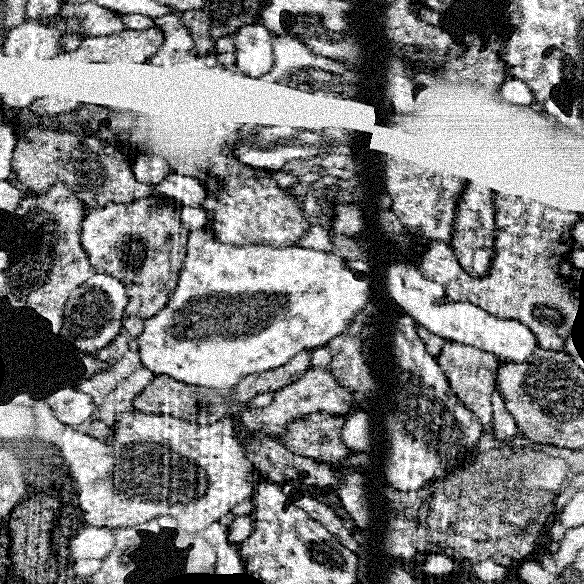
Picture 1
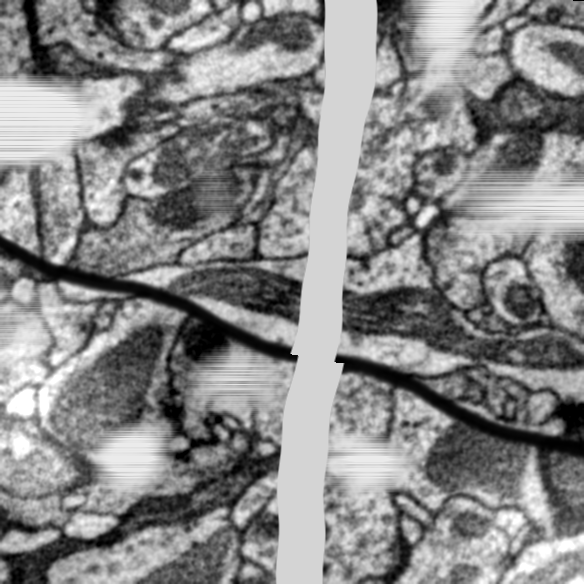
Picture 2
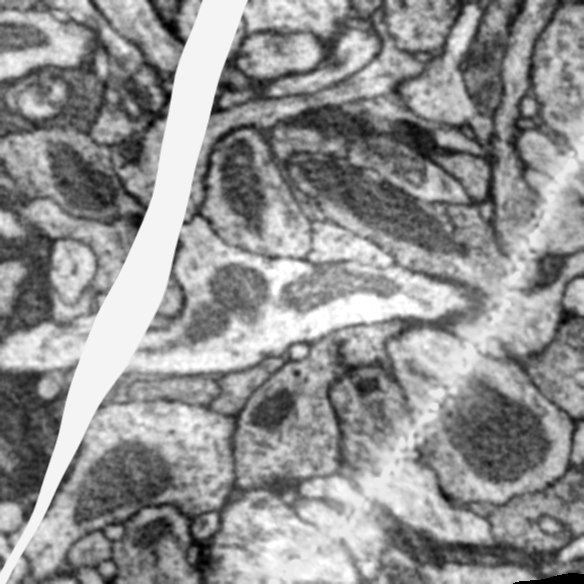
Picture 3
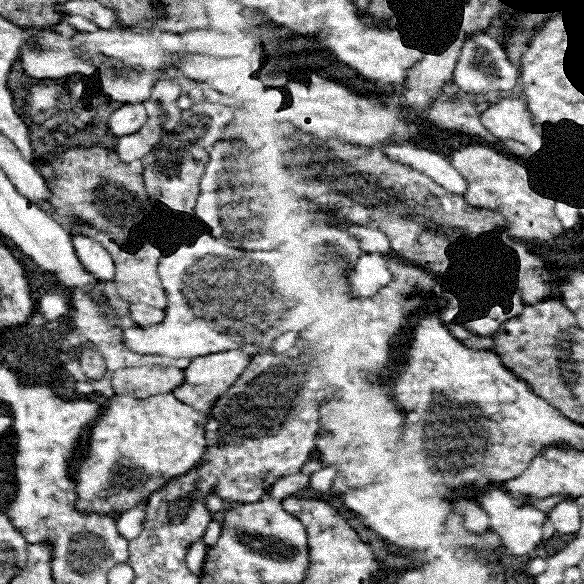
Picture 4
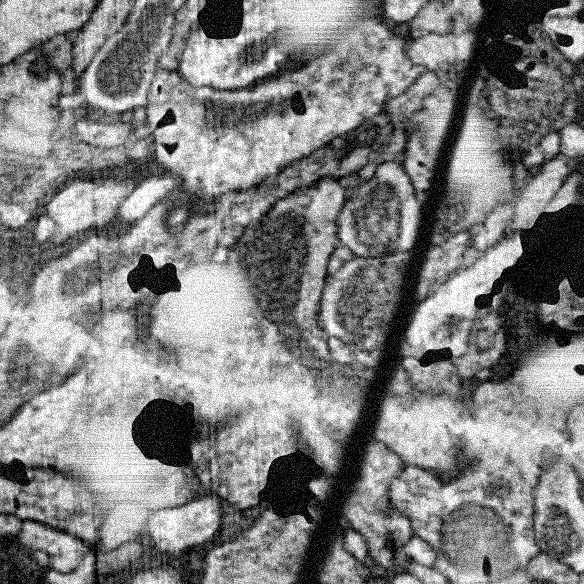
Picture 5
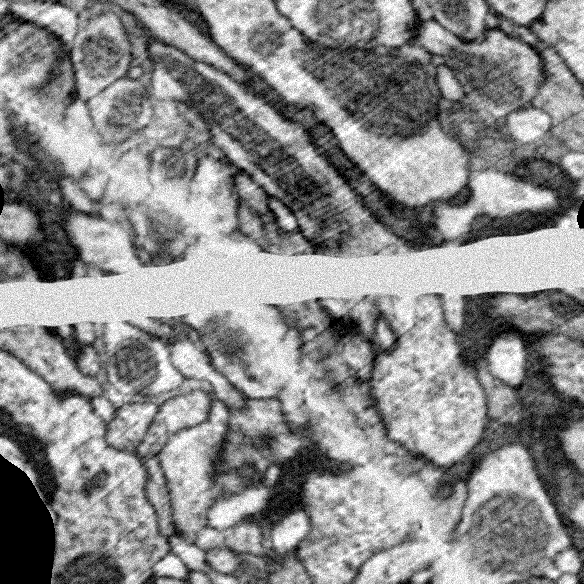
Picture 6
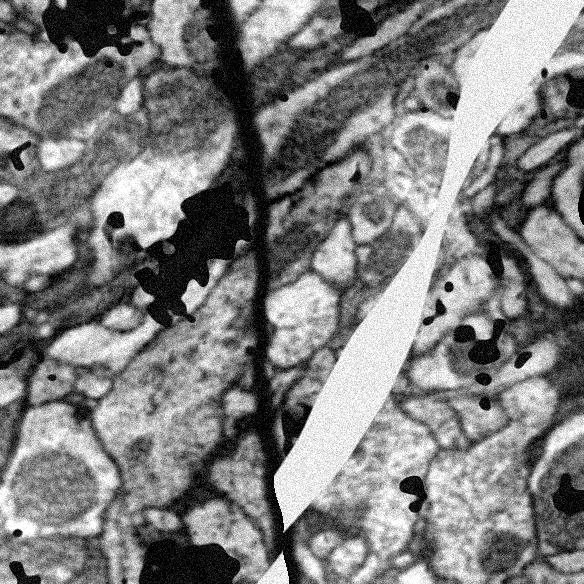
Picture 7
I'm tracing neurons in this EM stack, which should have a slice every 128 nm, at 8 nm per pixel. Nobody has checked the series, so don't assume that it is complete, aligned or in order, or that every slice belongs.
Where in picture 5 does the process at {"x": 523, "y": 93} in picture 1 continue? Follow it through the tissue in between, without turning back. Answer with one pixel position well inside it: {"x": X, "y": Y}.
{"x": 123, "y": 69}

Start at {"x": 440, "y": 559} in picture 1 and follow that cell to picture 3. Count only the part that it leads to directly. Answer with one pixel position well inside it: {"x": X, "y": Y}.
{"x": 418, "y": 502}

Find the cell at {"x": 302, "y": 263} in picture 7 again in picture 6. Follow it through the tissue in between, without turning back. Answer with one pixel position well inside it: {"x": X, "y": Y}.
{"x": 338, "y": 371}

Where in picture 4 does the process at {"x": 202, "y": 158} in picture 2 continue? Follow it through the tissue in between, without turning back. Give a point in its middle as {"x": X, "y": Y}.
{"x": 438, "y": 168}

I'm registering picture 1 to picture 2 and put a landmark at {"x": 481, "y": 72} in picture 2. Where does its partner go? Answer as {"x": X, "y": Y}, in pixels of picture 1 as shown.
{"x": 131, "y": 43}

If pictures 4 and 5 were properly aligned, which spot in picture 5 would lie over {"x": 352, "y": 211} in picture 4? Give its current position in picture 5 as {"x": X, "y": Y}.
{"x": 254, "y": 227}

